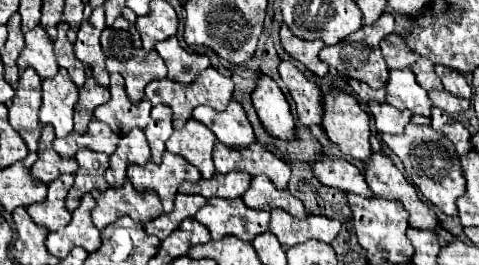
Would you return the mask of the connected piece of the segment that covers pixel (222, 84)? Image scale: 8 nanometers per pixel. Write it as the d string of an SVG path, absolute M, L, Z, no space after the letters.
M208 66L206 70L202 70L192 84L180 84L180 82L170 82L168 78L162 78L162 80L148 82L148 86L146 86L146 98L154 106L156 104L166 104L166 106L172 108L172 112L174 112L174 116L172 116L174 128L184 126L184 122L188 118L192 118L192 110L196 106L200 106L200 104L212 106L214 110L226 110L228 102L232 100L232 92L234 92L234 82L230 78L222 76L214 66Z

